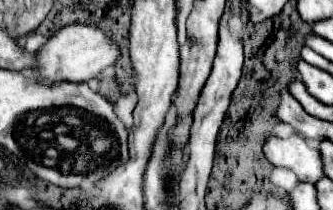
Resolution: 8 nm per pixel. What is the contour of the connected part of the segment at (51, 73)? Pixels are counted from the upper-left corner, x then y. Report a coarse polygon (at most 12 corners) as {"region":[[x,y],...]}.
{"region":[[63,26],[41,50],[37,80],[87,82],[119,58],[99,28]]}

